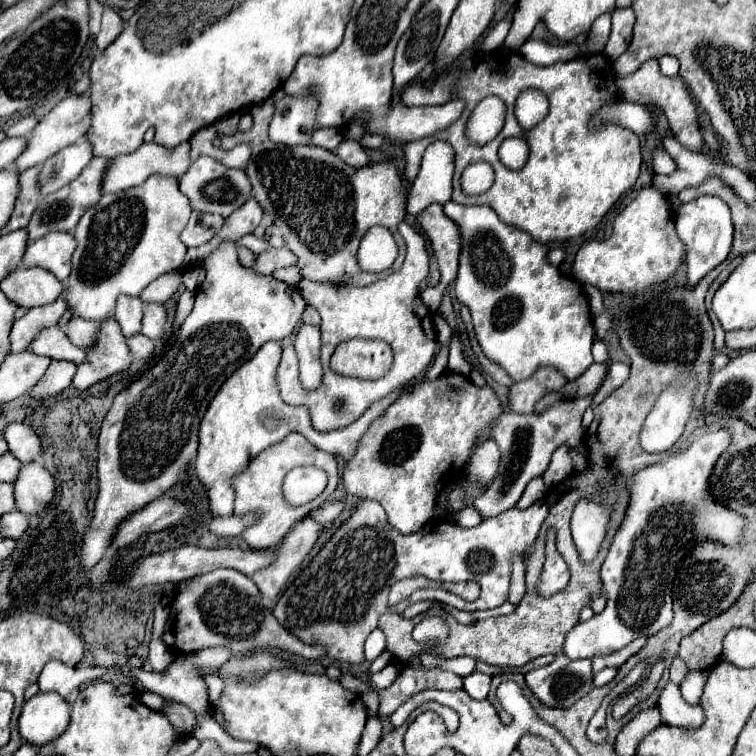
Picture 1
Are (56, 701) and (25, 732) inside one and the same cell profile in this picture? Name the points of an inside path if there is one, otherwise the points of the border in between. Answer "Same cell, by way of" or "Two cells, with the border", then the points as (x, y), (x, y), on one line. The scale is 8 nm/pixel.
Same cell, by way of (39, 714)

